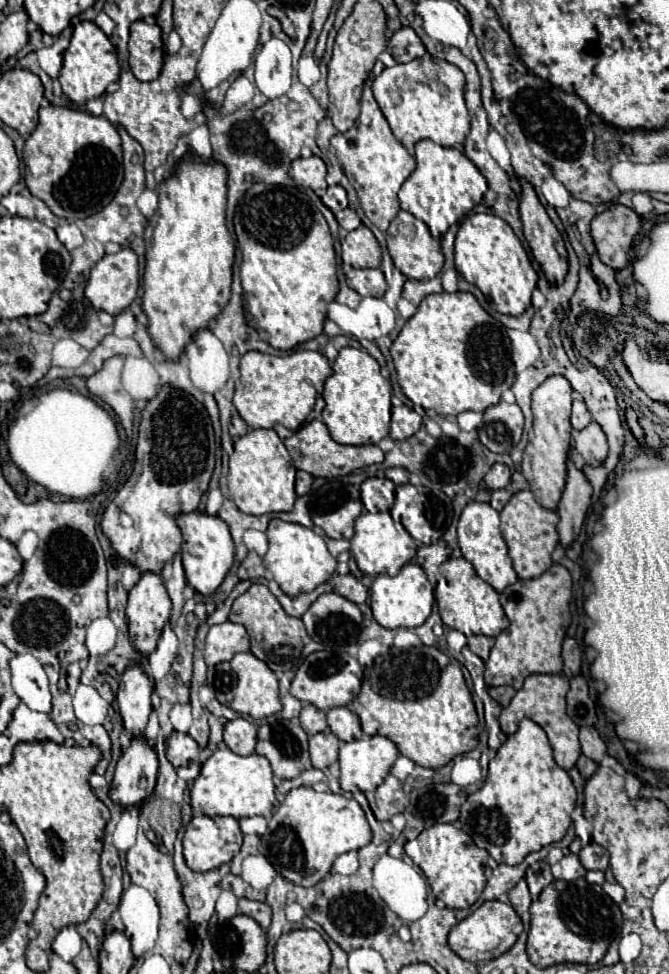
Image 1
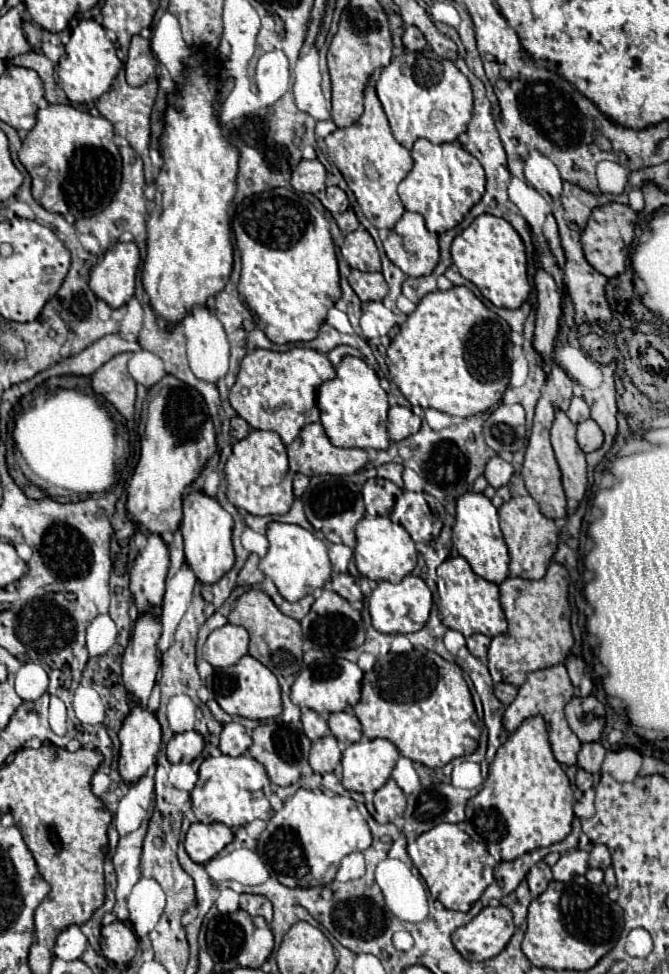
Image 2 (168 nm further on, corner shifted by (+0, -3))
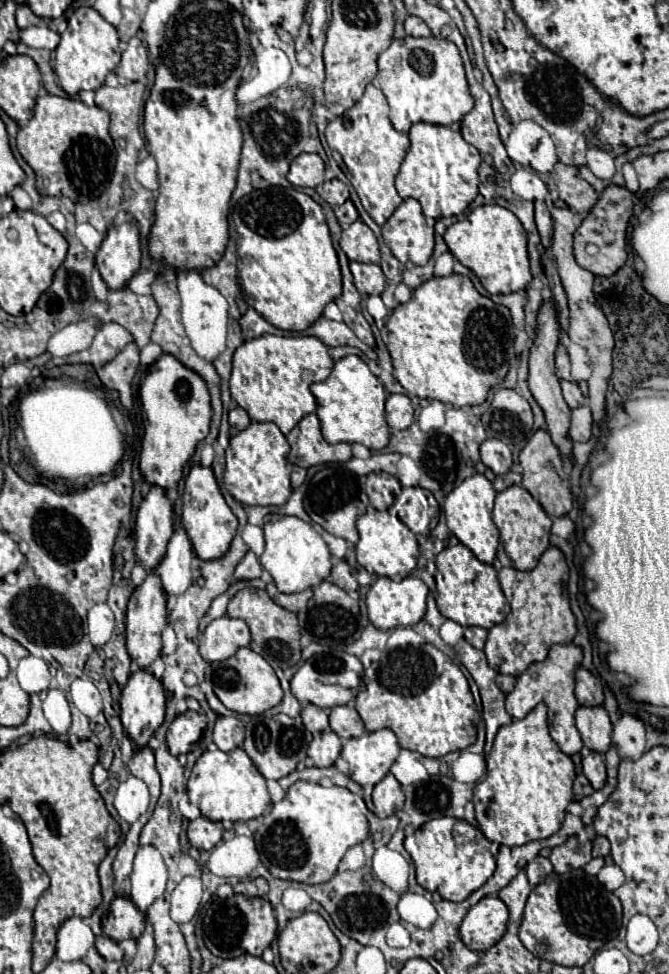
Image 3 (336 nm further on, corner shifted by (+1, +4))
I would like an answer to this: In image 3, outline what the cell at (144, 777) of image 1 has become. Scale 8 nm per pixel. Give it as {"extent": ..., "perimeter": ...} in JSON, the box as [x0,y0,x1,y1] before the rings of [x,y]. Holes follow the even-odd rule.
{"extent":[121,670,165,750],"perimeter":[[[145,670],[131,674],[129,682],[121,692],[121,722],[135,750],[141,750],[141,746],[147,746],[155,730],[163,724],[163,718],[165,718],[165,690],[161,682]]]}

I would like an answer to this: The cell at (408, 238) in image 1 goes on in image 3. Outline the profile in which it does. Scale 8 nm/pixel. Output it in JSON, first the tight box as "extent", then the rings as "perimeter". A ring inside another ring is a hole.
{"extent":[381,200,433,266],"perimeter":[[[403,200],[381,230],[385,244],[399,262],[417,266],[429,262],[433,254],[433,226],[423,216],[417,200]]]}

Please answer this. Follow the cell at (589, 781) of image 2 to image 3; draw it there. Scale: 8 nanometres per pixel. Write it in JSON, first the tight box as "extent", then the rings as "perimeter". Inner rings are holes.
{"extent":[573,774,593,800],"perimeter":[[[577,774],[575,782],[573,782],[573,792],[575,792],[575,800],[581,800],[583,796],[589,796],[593,792],[593,786],[583,774]]]}

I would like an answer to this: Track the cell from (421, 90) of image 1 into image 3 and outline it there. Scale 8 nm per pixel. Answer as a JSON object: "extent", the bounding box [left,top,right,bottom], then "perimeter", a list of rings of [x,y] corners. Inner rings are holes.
{"extent":[377,36,473,134],"perimeter":[[[407,36],[403,40],[393,40],[391,46],[379,54],[377,64],[377,84],[389,102],[391,124],[403,134],[407,134],[417,122],[455,126],[473,108],[473,96],[469,94],[459,50],[449,40],[439,40],[433,36]]]}

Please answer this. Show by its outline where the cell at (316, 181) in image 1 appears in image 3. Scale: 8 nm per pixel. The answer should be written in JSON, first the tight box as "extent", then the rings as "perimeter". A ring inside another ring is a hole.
{"extent":[287,154,325,188],"perimeter":[[[299,154],[291,162],[291,170],[287,174],[287,180],[293,186],[315,188],[315,186],[323,184],[323,172],[325,172],[325,164],[319,154]]]}

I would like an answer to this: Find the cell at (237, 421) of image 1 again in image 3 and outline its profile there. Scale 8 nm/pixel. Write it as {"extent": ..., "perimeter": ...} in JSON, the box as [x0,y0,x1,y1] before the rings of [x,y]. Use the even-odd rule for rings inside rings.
{"extent":[229,408,251,430],"perimeter":[[[233,408],[229,412],[229,424],[237,430],[245,430],[251,424],[251,418],[247,416],[247,412],[243,408]]]}

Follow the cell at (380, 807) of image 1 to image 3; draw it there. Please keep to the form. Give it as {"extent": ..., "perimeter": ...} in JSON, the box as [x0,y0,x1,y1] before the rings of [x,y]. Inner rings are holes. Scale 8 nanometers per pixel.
{"extent":[373,774,405,818],"perimeter":[[[387,774],[373,790],[374,813],[379,818],[387,818],[403,808],[405,794],[401,790],[401,784],[393,774]]]}

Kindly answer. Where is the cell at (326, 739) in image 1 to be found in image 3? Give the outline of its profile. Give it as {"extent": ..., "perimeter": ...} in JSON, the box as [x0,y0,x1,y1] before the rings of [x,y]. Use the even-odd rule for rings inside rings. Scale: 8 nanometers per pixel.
{"extent":[307,730,343,768],"perimeter":[[[323,730],[309,744],[307,756],[313,760],[315,766],[327,768],[327,766],[333,766],[335,760],[339,758],[341,746],[343,746],[343,742],[341,742],[341,738],[337,734],[333,734],[333,730]]]}

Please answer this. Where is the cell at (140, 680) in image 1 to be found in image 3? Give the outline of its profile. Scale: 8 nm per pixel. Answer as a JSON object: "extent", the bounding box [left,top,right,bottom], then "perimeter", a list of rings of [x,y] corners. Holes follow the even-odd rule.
{"extent":[125,572,167,670],"perimeter":[[[153,572],[145,578],[145,582],[135,588],[129,606],[127,606],[127,616],[125,616],[125,630],[127,630],[127,652],[129,658],[141,668],[147,670],[159,656],[161,656],[161,632],[167,628],[167,600],[161,588],[159,576]]]}

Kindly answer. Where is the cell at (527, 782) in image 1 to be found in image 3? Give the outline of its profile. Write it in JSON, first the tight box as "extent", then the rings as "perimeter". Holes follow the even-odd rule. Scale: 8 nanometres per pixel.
{"extent":[473,704,573,846],"perimeter":[[[539,704],[525,718],[513,720],[497,732],[493,750],[487,756],[487,776],[473,788],[477,828],[489,842],[501,846],[545,840],[563,824],[567,806],[573,800],[573,780],[573,762],[549,736],[547,706]]]}

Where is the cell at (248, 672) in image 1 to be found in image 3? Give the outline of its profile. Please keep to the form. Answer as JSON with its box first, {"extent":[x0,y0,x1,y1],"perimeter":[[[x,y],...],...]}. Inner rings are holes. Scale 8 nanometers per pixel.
{"extent":[213,648,283,714],"perimeter":[[[241,648],[235,656],[213,662],[213,692],[223,702],[225,708],[237,712],[237,714],[263,714],[265,710],[277,706],[283,698],[283,690],[279,686],[279,678],[275,676],[275,670],[251,648]]]}

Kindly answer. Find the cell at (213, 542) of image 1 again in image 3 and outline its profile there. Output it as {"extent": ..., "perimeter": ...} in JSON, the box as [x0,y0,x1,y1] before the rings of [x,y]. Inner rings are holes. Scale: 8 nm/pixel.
{"extent":[181,466,237,560],"perimeter":[[[203,466],[191,468],[191,472],[185,480],[185,490],[183,490],[181,522],[185,526],[185,532],[189,534],[195,554],[201,560],[223,558],[229,552],[229,544],[237,530],[237,516],[229,510],[223,494],[219,492],[219,486],[215,482],[211,468],[203,468]]]}

